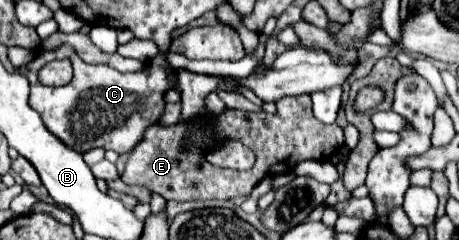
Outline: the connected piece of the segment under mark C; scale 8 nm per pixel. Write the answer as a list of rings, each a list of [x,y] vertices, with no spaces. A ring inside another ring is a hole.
[[[60,45],[58,49],[38,51],[26,67],[22,65],[16,71],[30,81],[30,105],[40,113],[48,131],[52,131],[52,135],[56,135],[62,143],[68,143],[68,147],[80,153],[102,147],[122,155],[134,149],[146,127],[160,119],[164,111],[162,95],[172,89],[172,83],[168,83],[166,77],[168,63],[162,57],[156,57],[148,65],[150,69],[140,73],[120,73],[108,65],[84,63],[72,47]],[[56,59],[70,59],[74,77],[64,87],[46,87],[38,81],[38,71]]]

